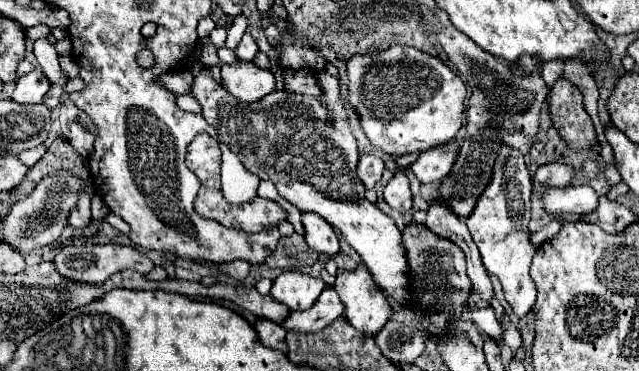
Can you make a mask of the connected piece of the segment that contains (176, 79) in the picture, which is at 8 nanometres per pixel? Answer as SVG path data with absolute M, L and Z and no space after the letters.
M189 71L181 73L167 73L158 78L158 82L168 91L176 95L190 94L190 87L194 80L194 76Z

